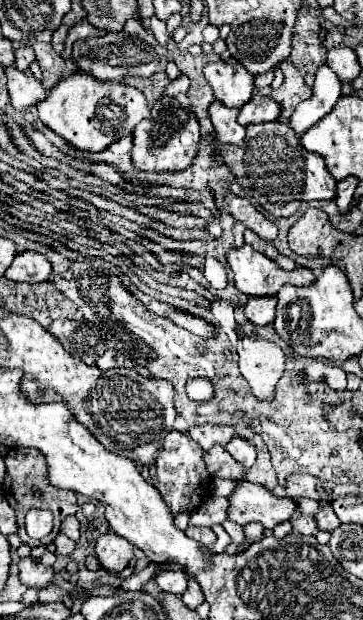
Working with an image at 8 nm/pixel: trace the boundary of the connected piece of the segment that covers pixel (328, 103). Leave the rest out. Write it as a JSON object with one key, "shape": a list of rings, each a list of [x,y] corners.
{"shape":[[[321,66],[313,82],[313,96],[301,102],[289,118],[289,126],[293,128],[293,132],[301,136],[307,128],[311,128],[323,116],[327,116],[333,110],[339,96],[341,80],[337,80],[337,74],[329,66]]]}

